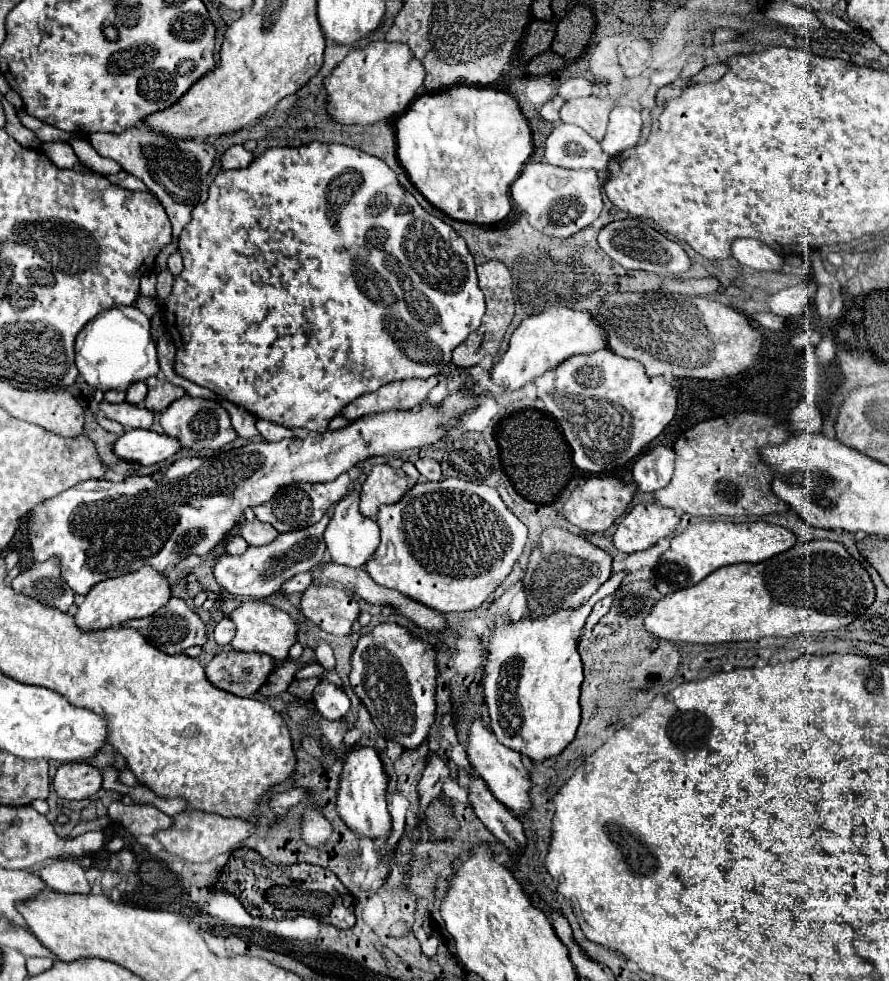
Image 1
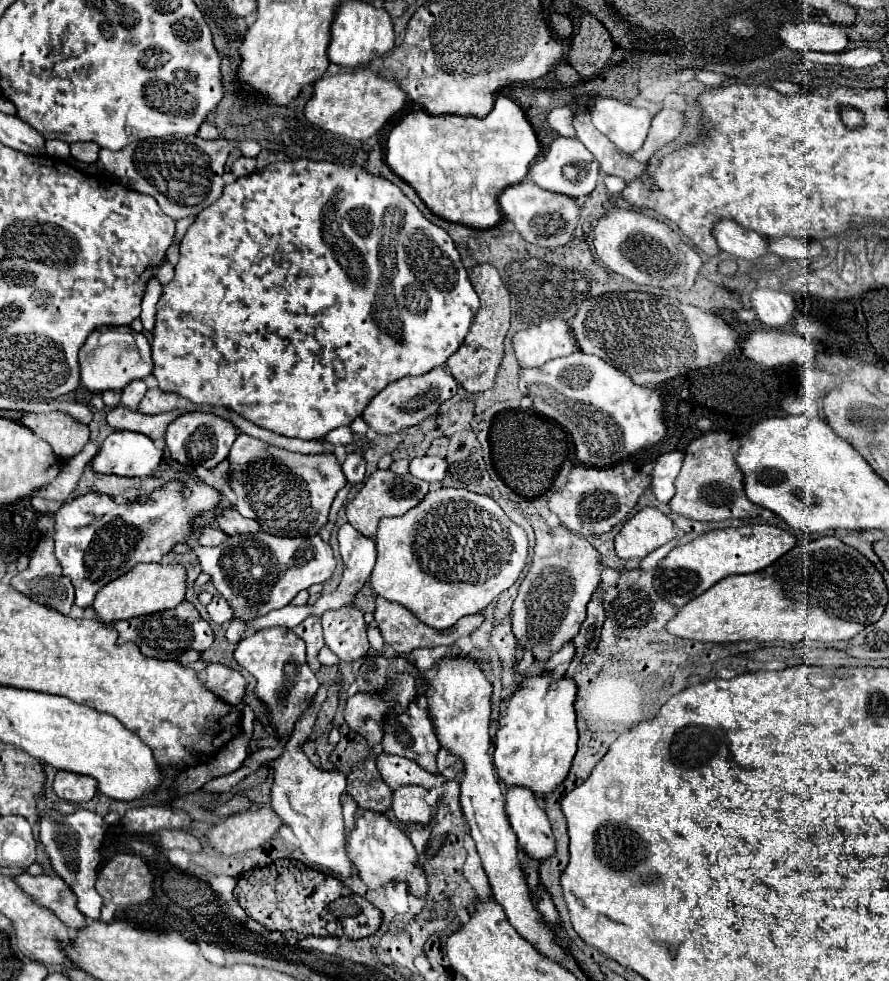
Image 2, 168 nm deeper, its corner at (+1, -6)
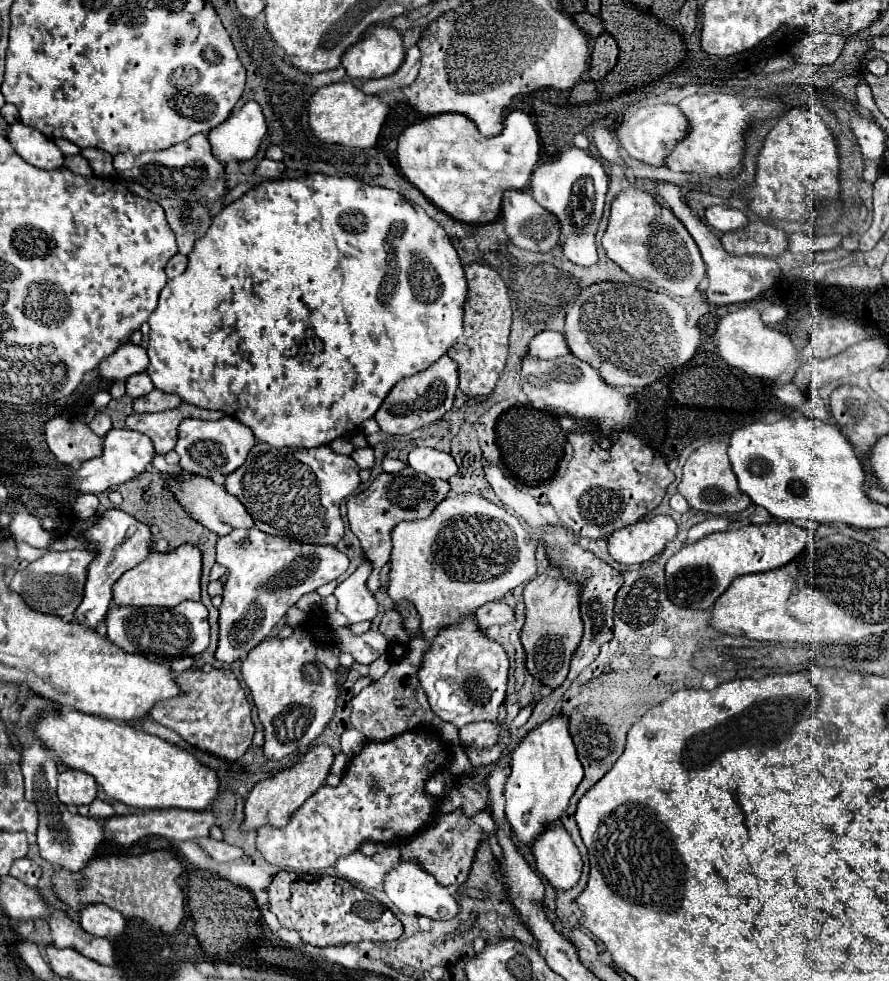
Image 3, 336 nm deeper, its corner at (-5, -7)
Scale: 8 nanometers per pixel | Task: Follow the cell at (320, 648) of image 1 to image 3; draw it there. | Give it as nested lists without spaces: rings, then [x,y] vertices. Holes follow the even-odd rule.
[[[347,729],[340,737],[341,751],[351,759],[362,749],[366,738],[356,729]]]

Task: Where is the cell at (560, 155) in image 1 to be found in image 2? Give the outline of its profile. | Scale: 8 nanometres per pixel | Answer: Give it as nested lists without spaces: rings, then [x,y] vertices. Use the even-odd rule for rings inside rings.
[[[556,138],[552,142],[550,152],[546,154],[546,158],[530,168],[530,178],[534,180],[536,186],[542,186],[544,190],[550,190],[550,192],[556,192],[556,194],[566,194],[570,198],[584,198],[596,188],[598,172],[600,172],[598,160],[590,154],[590,150],[580,140],[576,140],[576,138]],[[566,166],[584,166],[584,172],[578,180],[570,180],[564,174]]]

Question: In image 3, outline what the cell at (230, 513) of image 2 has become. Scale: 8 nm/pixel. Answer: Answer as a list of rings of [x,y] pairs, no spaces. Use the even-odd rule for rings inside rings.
[[[194,475],[192,479],[168,477],[168,483],[172,483],[172,491],[176,491],[176,499],[180,499],[180,503],[184,503],[184,509],[188,511],[188,515],[192,515],[192,519],[202,523],[216,535],[228,535],[236,527],[244,527],[244,529],[254,527],[254,521],[248,515],[248,511],[244,509],[244,505],[236,497],[232,497],[224,487],[214,485],[210,479],[204,479],[200,475]]]

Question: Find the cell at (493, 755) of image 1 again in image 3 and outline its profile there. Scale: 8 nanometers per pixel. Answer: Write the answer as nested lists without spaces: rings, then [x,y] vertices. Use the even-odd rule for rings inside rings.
[[[548,823],[532,841],[538,871],[556,887],[570,889],[580,879],[582,859],[568,831],[560,823]]]

